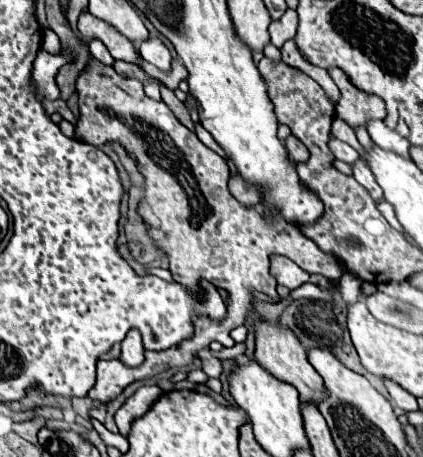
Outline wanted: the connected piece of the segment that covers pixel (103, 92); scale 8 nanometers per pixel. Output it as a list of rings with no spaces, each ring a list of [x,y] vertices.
[[[89,58],[75,82],[75,88],[79,94],[75,136],[87,136],[87,142],[95,146],[121,142],[135,158],[141,174],[145,176],[145,196],[139,204],[139,214],[157,246],[169,256],[173,278],[187,288],[193,288],[193,284],[205,278],[217,288],[225,288],[231,296],[227,316],[219,322],[195,320],[195,336],[187,340],[187,344],[179,344],[163,352],[145,352],[145,362],[137,368],[127,368],[119,360],[99,360],[97,382],[89,390],[91,400],[109,404],[135,380],[159,376],[169,368],[189,366],[197,352],[213,340],[221,342],[225,348],[235,346],[229,332],[245,324],[247,314],[253,310],[253,290],[277,298],[277,282],[269,274],[271,254],[287,256],[305,272],[323,274],[327,280],[339,280],[343,276],[343,264],[335,260],[335,256],[323,254],[313,240],[301,234],[297,226],[267,224],[255,208],[241,206],[227,188],[227,160],[207,148],[195,132],[185,128],[165,102],[147,98],[139,80],[123,78],[111,66],[99,64],[97,58]]]

